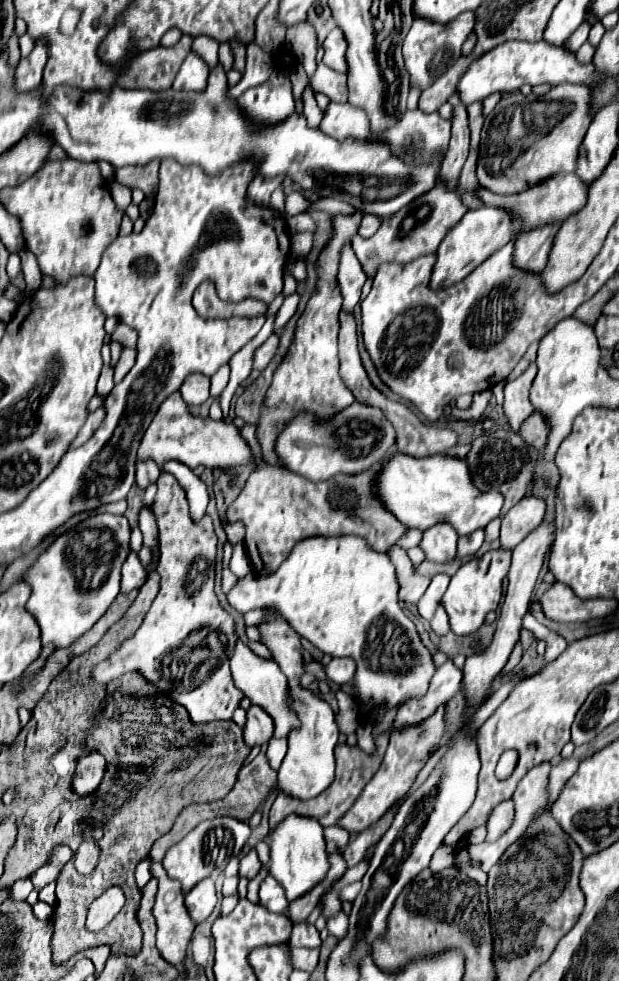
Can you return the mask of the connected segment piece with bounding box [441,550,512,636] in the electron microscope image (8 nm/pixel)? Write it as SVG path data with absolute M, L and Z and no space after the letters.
M503 550L503 555L492 555L491 560L471 560L471 564L463 564L451 578L441 604L449 614L451 630L455 634L459 636L473 634L483 624L487 612L497 610L501 600L501 582L508 574L511 556L510 550Z

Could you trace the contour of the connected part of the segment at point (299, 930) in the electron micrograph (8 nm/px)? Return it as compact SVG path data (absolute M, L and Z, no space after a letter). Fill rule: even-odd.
M299 922L299 924L293 924L293 932L291 932L291 938L289 942L293 946L305 946L305 948L317 948L321 944L321 938L319 938L319 930L307 922Z

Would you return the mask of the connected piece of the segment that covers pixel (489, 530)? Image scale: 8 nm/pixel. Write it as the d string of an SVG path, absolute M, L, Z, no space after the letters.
M496 518L492 520L484 529L485 532L485 541L492 542L494 540L499 539L500 535L500 526L501 526L501 519Z

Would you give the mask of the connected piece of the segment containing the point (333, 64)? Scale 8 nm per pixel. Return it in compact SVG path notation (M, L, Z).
M337 28L329 32L329 36L323 42L323 48L323 62L337 72L345 72L345 38L341 36L341 32L337 32Z

